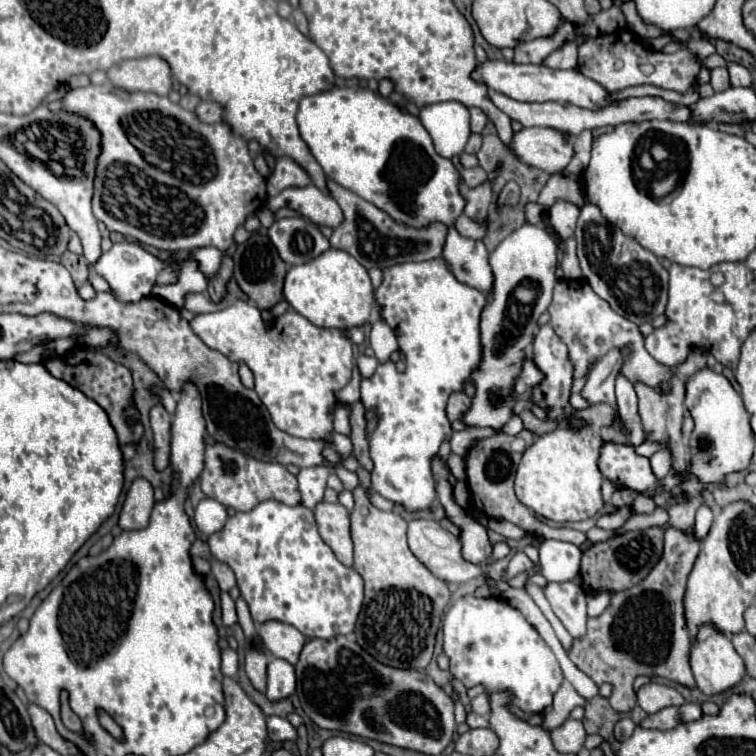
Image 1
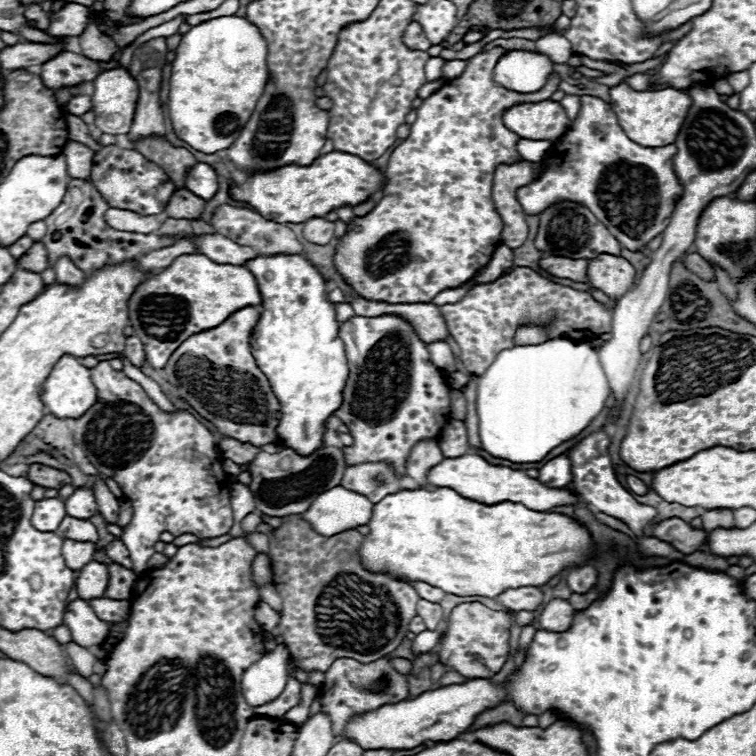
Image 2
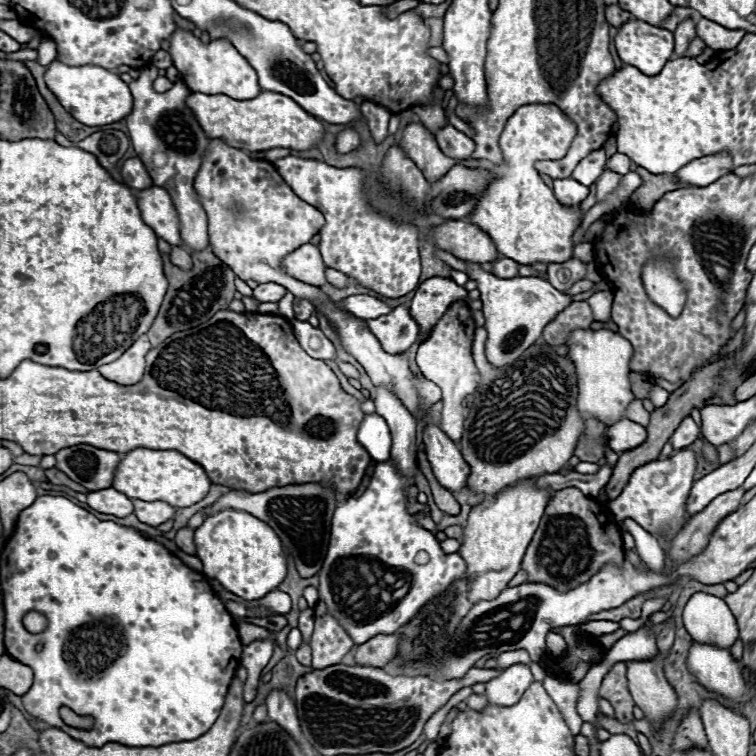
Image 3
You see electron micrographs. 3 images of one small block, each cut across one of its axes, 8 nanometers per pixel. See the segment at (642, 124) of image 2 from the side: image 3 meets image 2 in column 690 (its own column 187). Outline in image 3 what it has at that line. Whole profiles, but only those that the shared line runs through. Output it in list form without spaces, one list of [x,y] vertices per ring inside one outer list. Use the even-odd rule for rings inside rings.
[[[262,92],[252,100],[234,100],[224,94],[190,94],[190,110],[198,116],[204,132],[210,138],[222,138],[226,144],[242,150],[270,150],[270,148],[290,148],[290,150],[310,150],[322,144],[326,130],[320,120],[300,108],[292,98],[278,92]]]

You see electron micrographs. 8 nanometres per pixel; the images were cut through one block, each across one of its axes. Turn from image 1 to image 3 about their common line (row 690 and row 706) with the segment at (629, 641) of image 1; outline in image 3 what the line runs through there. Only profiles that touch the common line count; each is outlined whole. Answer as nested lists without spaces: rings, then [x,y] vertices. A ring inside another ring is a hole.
[[[618,662],[610,668],[610,672],[604,676],[602,686],[600,686],[600,696],[606,698],[616,712],[616,718],[620,722],[630,722],[634,720],[632,708],[634,700],[628,690],[628,678],[626,678],[626,662]]]

